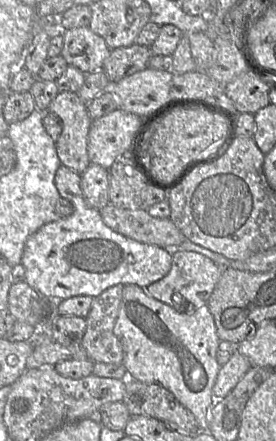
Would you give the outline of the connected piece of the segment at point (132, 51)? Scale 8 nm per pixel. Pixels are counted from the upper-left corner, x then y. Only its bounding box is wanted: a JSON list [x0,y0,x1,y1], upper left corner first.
[102,43,152,84]

